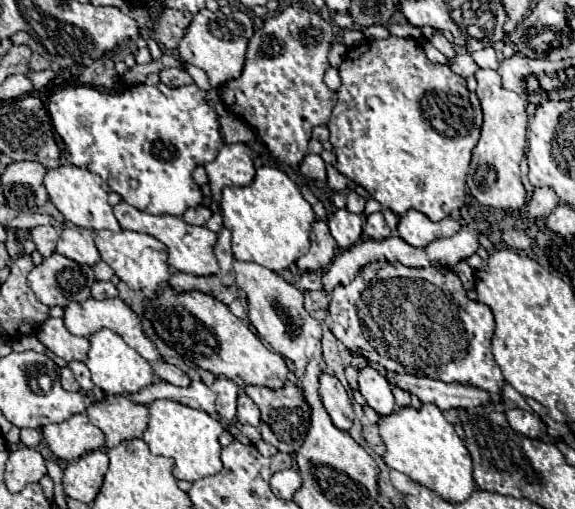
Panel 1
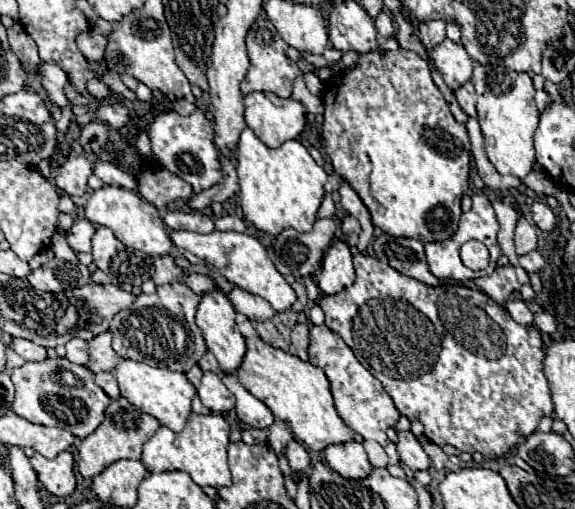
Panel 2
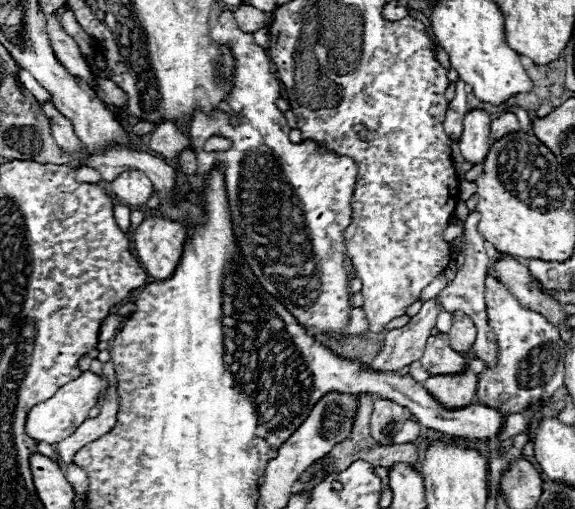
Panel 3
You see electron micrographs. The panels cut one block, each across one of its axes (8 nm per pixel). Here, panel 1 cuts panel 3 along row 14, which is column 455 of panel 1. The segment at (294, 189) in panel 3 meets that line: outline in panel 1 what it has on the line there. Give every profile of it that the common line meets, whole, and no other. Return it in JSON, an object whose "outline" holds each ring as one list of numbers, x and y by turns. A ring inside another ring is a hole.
{"outline":[[408,210,404,216,400,216,398,222,400,238,416,248,424,248,438,238,454,236,458,230,460,230,460,222,456,222,454,218,432,222,428,216,424,216,418,210]]}

